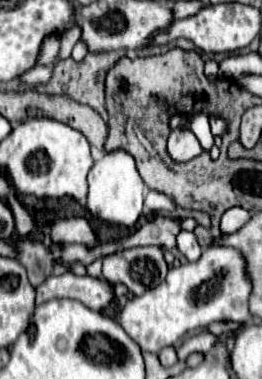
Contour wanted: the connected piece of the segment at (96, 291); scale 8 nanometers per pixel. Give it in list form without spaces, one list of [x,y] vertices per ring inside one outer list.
[[[64,272],[52,274],[36,288],[36,306],[54,298],[72,298],[82,302],[90,310],[104,310],[114,300],[114,292],[110,282],[106,280]]]

